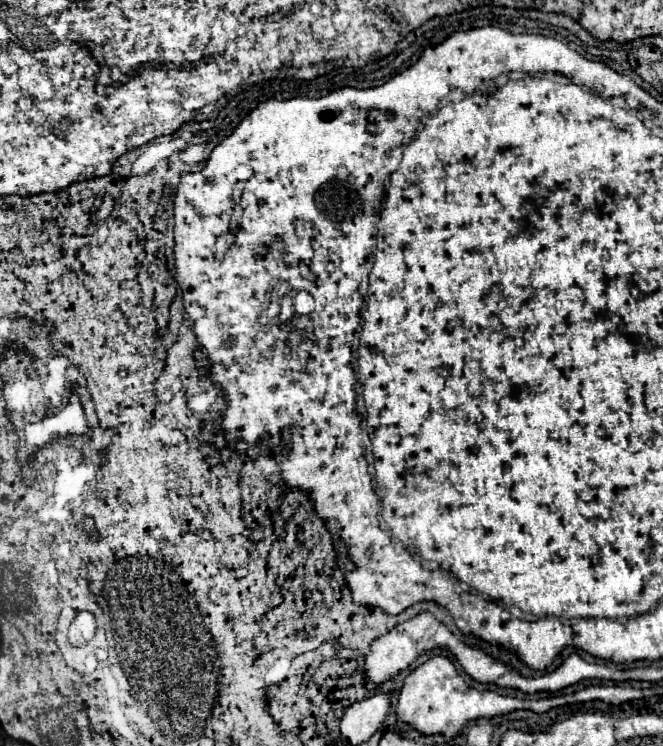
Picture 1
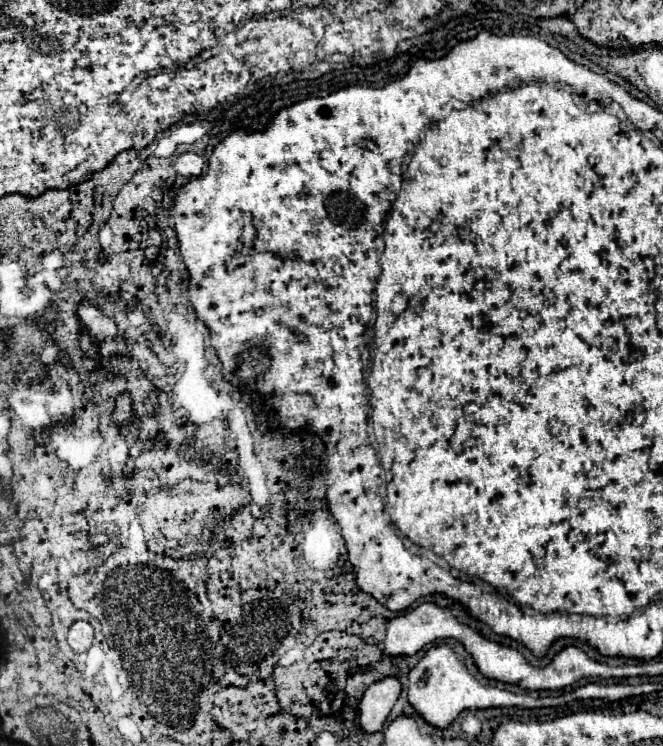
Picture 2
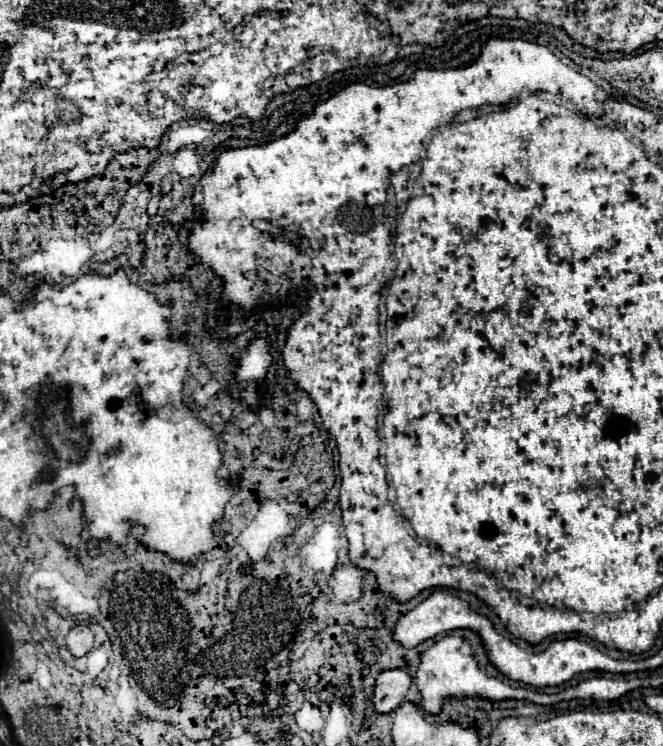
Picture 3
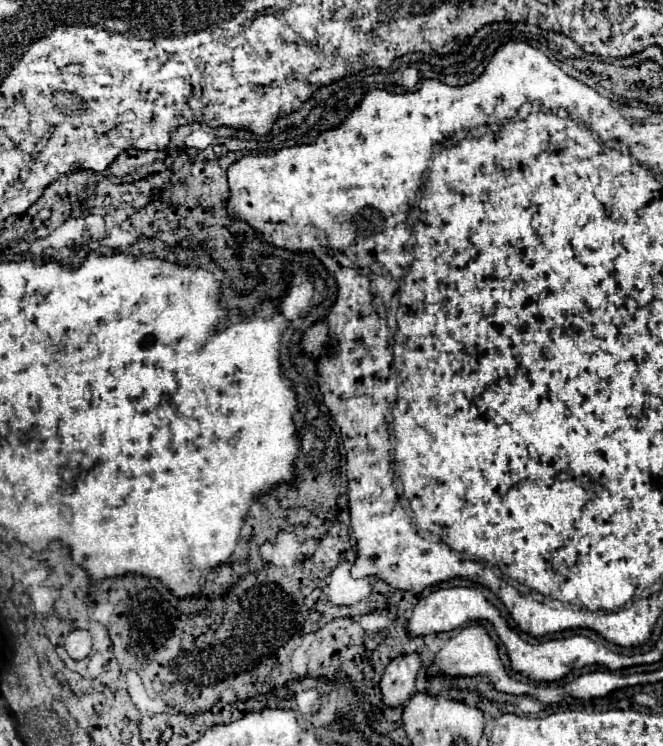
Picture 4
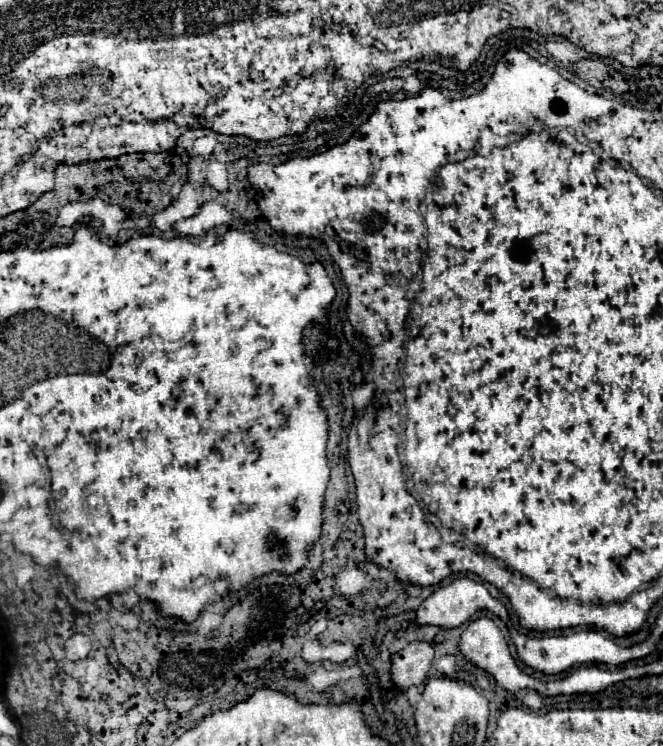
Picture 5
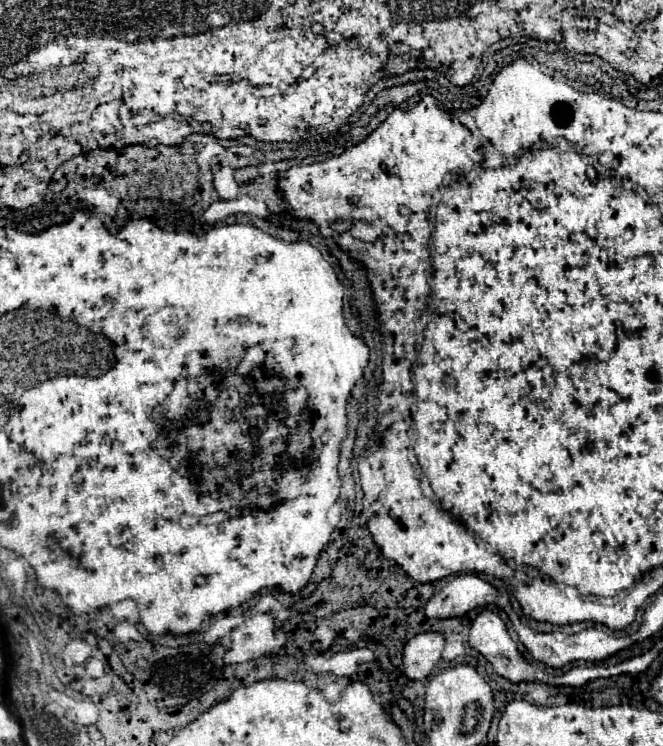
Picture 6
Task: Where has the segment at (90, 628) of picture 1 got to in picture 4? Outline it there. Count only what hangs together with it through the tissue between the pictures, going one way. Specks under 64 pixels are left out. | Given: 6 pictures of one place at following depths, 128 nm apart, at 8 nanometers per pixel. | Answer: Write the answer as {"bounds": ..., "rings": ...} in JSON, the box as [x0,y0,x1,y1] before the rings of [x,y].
{"bounds":[64,630,92,660],"rings":[[[72,630],[64,642],[64,648],[66,652],[70,654],[70,658],[74,660],[82,660],[90,654],[90,648],[92,648],[92,638],[86,630]]]}

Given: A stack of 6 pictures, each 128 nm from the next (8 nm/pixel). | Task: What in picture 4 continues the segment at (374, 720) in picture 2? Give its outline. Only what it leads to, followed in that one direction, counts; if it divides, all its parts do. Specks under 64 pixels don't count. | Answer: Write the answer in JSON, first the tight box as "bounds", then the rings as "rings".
{"bounds":[380,654,422,708],"rings":[[[418,654],[398,656],[388,664],[380,680],[382,702],[386,706],[396,708],[396,706],[404,706],[410,700],[410,696],[414,694],[414,682],[420,666],[422,662]]]}

